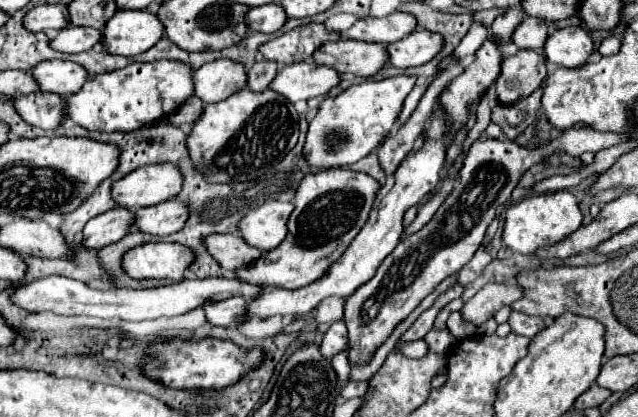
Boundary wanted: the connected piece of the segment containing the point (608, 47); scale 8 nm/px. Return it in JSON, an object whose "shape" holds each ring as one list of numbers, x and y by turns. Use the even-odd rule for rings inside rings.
{"shape":[[607,36,607,38,601,42,599,52,601,52,603,56,607,56,607,54,615,54,619,48,621,48,621,42,619,42,615,36]]}

